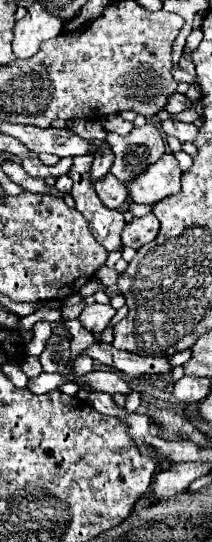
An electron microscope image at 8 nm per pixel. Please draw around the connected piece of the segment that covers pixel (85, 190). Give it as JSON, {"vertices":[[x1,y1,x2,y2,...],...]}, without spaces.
{"vertices":[[94,155,74,157,74,163,68,171,68,177,74,181,70,193,76,201,76,209,88,219,96,241,102,243,106,247,106,251,114,251,122,245,120,235,122,235,126,221,120,211,108,209,108,207,104,207,104,203,100,203,100,199,94,191,94,185,90,181,92,159,94,159]]}

